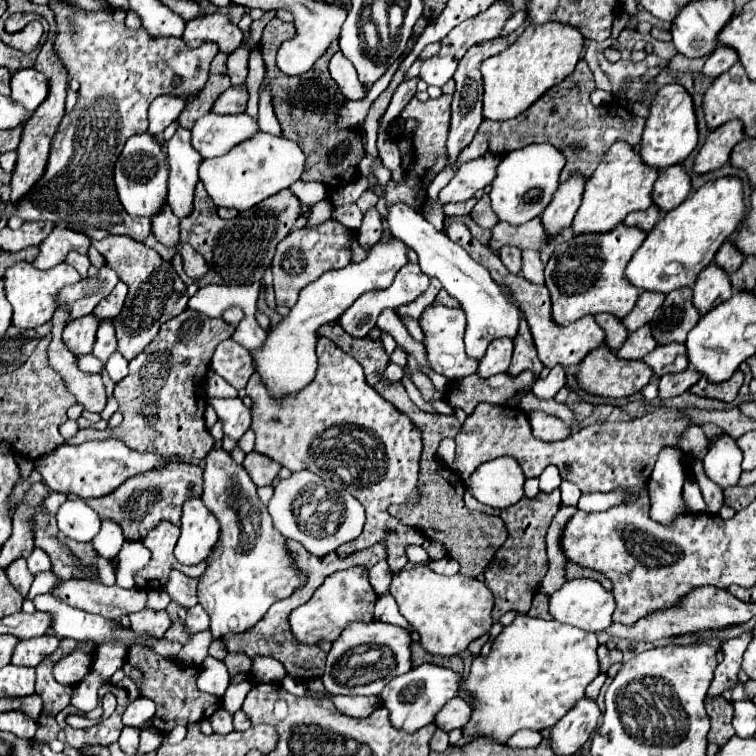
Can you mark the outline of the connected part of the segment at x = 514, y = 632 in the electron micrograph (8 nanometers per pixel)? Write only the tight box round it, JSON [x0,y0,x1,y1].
[464,615,598,743]

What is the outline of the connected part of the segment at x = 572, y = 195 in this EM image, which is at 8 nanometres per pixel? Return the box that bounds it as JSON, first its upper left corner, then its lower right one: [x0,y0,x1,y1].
[542,175,588,235]

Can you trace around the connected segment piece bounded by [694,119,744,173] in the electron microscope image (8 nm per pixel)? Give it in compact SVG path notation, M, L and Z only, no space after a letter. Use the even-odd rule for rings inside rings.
M732 119L730 123L724 123L722 127L714 129L706 137L706 143L702 145L702 149L696 155L694 171L708 173L708 171L714 171L714 169L726 165L734 145L742 139L744 139L744 131L742 131L742 123L738 123L738 119Z

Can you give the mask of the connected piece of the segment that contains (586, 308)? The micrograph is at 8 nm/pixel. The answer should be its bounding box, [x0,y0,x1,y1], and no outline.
[546,223,646,325]

